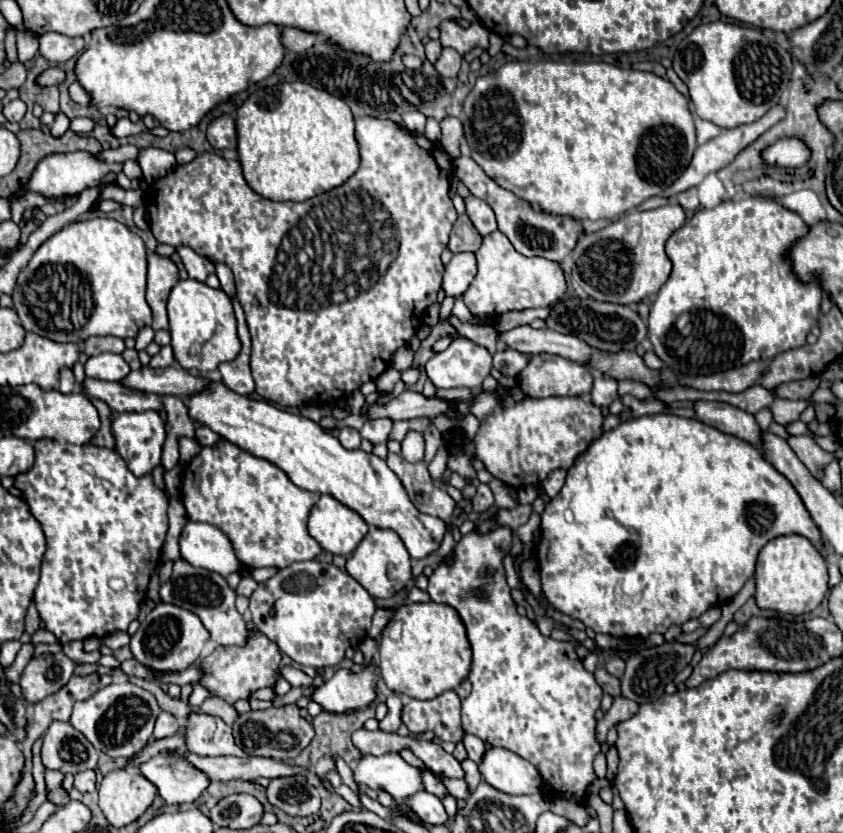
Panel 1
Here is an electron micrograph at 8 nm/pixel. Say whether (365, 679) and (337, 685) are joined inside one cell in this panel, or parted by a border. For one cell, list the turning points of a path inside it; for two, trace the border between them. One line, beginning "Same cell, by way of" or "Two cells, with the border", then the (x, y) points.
Same cell, by way of (354, 690)

